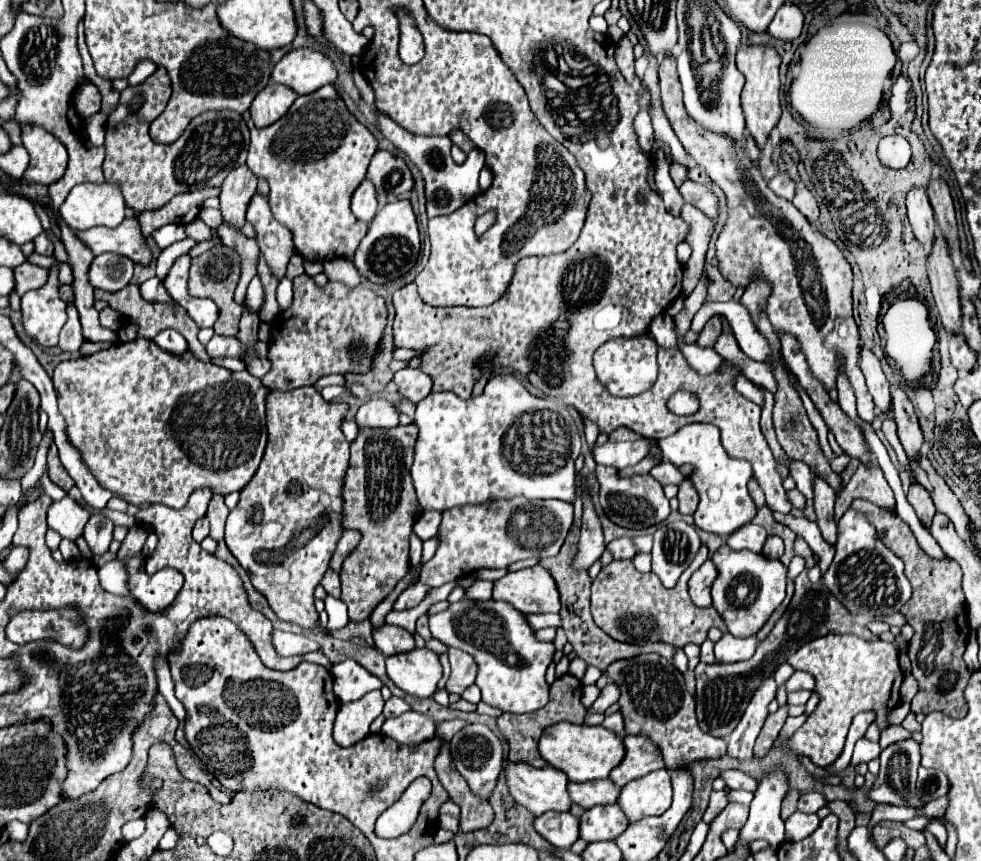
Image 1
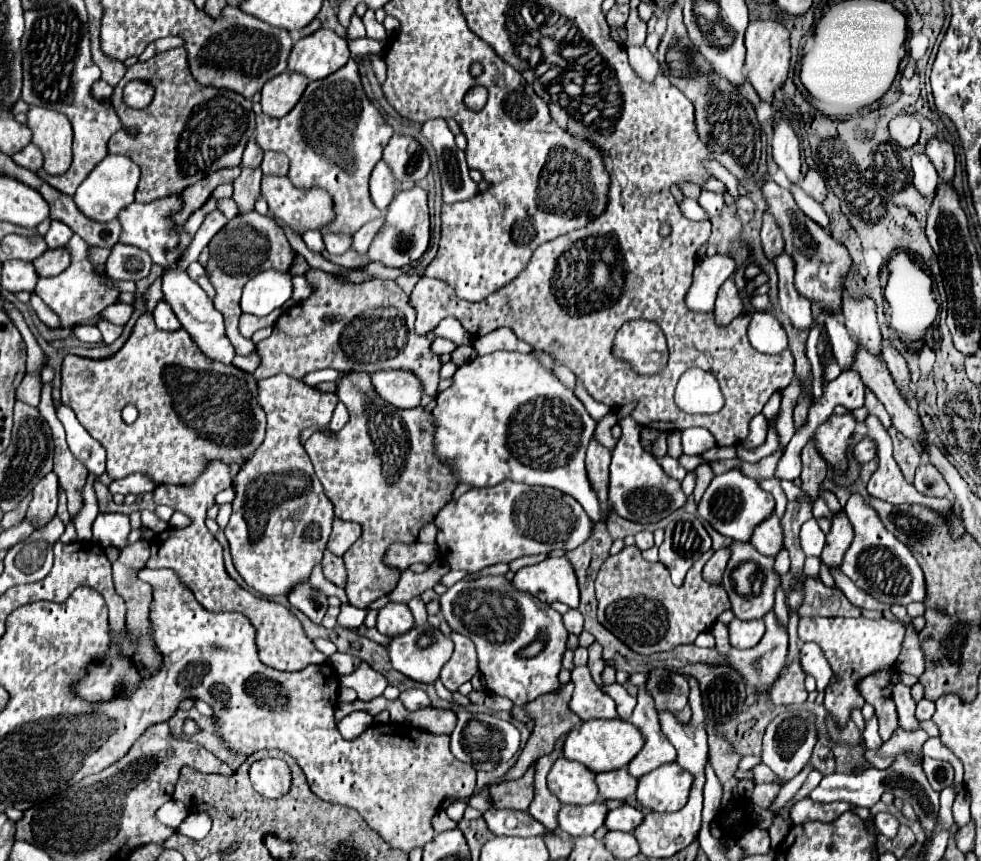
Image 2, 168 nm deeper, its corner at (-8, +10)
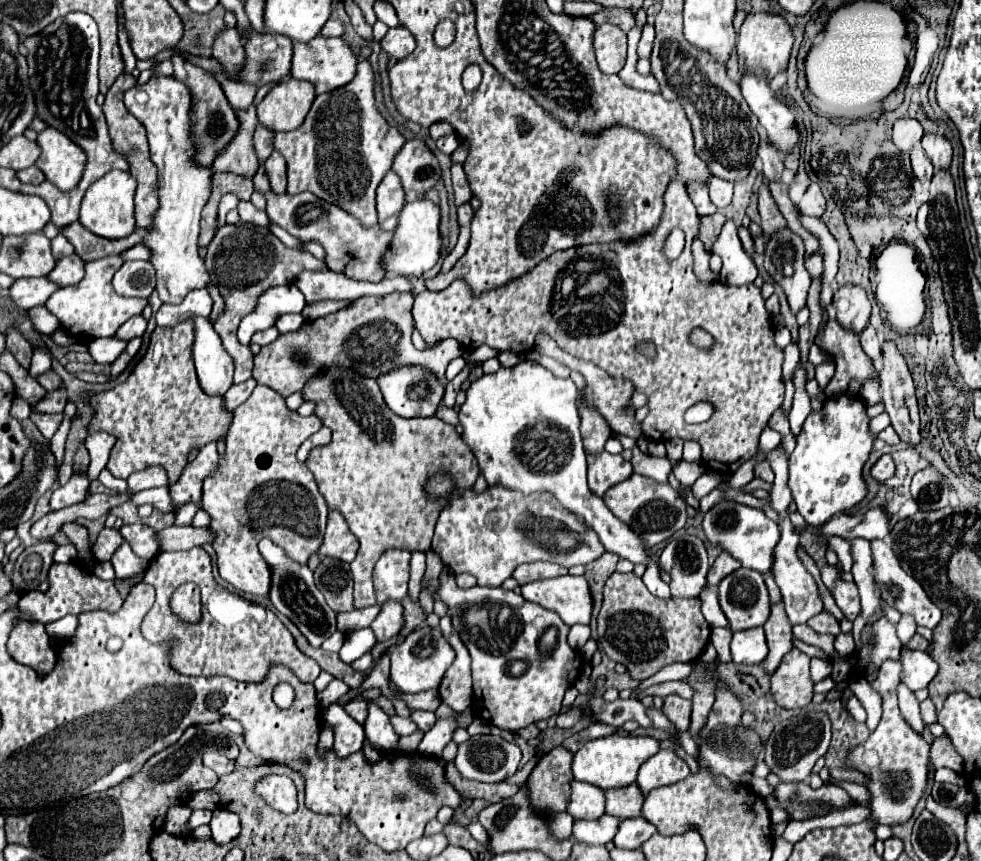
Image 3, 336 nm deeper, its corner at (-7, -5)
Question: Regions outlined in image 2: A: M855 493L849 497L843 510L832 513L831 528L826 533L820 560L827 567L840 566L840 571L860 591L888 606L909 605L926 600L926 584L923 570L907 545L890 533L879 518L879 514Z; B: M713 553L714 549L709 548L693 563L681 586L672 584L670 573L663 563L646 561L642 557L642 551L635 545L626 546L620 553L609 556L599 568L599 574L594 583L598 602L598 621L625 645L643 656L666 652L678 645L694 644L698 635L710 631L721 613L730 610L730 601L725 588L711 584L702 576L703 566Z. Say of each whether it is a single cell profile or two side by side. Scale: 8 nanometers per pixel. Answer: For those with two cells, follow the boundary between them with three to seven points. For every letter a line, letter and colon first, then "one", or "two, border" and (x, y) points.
A: two, border (843, 509), (852, 526), (853, 538), (842, 556), (841, 565)
B: one

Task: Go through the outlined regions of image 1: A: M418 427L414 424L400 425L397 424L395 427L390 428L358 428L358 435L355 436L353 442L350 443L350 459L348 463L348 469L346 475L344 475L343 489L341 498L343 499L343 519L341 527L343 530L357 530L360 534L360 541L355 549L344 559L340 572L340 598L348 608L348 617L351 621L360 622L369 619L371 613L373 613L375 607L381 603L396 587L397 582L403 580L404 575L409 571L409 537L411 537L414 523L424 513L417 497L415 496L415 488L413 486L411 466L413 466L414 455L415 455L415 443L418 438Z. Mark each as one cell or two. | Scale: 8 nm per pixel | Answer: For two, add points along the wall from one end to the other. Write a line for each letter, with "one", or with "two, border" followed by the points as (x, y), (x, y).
A: one

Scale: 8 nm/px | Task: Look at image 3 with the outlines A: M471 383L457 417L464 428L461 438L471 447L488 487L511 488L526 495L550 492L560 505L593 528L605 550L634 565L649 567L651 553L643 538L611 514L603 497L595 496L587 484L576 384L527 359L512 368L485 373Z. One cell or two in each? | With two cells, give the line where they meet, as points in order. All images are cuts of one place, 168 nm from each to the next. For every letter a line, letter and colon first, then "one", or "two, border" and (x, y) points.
A: one

